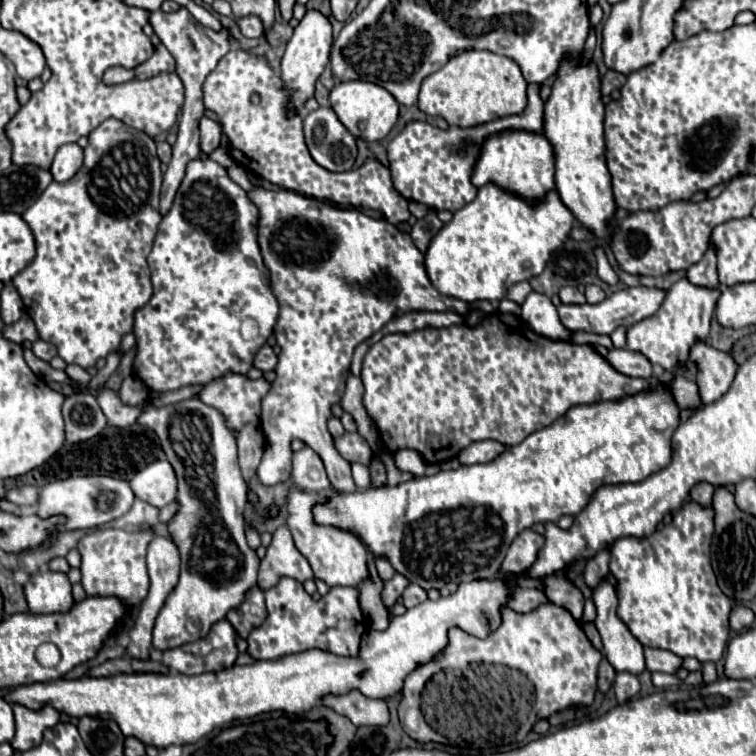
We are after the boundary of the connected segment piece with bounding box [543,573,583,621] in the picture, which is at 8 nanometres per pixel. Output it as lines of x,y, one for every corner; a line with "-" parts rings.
559,573
557,577
547,577
545,583
545,593
547,597
551,597
551,603
555,605
567,605
567,611
579,621
581,613
583,613
583,595
581,591
571,585
563,573

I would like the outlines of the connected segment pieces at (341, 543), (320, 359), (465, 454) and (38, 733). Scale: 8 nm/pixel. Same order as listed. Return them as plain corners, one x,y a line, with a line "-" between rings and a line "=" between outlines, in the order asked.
303,489
289,491
287,525
295,539
295,547
307,557
307,561
315,573
315,579
325,581
329,587
361,585
369,577
367,549
363,549
363,543
357,537
351,537
351,533
343,533
343,529
315,525
315,521
311,521
311,501
315,501
315,493
311,493
311,491
303,491
=
253,187
247,195
259,209
257,241
263,263
271,275
273,295
281,307
279,321
275,325
275,337
277,345
281,347
281,355
275,369
277,379
271,383
271,389
263,397
261,405
261,431
265,437
265,449
255,475
265,487
289,481
293,455
291,441
299,439
305,441
323,459
331,485
335,485
335,489
341,493
347,493
347,489
355,489
351,465
335,449
333,437
327,431
327,423
331,419
331,405
339,403
343,397
355,347
377,333
387,321
403,313
453,311
467,317
471,313
471,305
465,301
451,301
451,297
439,297
431,281
427,281
423,253
415,247
407,233
401,233
387,221
371,219
357,209
341,209
327,201
305,197
287,189
269,191
263,187
=
477,441
465,447
457,459
461,465
475,465
475,463
487,463
493,461
499,453
503,453
505,445
499,441
=
15,703
13,713
15,713
17,731
15,731
15,737
11,739
11,747
17,751
27,751
39,745
43,739
43,731
47,727
53,727
59,721
59,711
49,705
39,711
33,711
33,709
27,709
25,705

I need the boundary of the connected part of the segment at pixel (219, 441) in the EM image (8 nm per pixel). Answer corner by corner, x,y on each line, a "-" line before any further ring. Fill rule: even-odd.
185,399
159,409
147,409
139,417
139,423
147,425
159,435
163,451
167,453
167,459
179,477
177,501
181,503
181,509
173,517
169,531
173,535
175,545
179,545
181,577
177,587
169,593
165,605
161,607
153,627
153,647
159,651
167,651
203,639
209,633
211,625
221,621
227,615
227,611
235,609
235,605
243,601
247,589
257,585
259,557
253,549
249,549
245,541
243,507
247,501
247,485
237,463
235,433
227,427
223,413
211,405
205,405
201,399

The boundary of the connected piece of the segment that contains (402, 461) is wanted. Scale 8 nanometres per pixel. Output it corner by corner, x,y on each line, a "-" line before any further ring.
399,449
395,453
395,465
401,469
401,471
407,471
407,469
417,469
417,475
423,475
425,473
425,461
421,457
419,451
415,449

